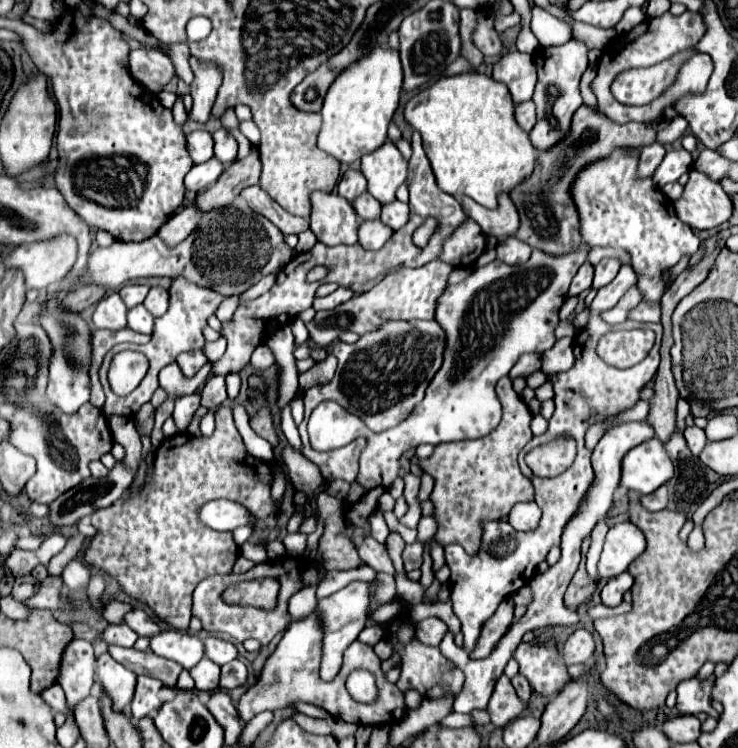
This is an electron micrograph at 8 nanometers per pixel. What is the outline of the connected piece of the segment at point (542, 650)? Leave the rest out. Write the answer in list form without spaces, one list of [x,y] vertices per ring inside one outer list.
[[[555,637],[539,643],[519,643],[513,659],[519,663],[519,671],[527,677],[533,693],[541,697],[555,697],[571,681]]]

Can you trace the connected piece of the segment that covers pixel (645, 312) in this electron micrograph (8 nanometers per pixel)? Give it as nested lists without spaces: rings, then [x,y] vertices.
[[[639,303],[637,307],[633,307],[629,313],[627,313],[627,319],[633,319],[633,321],[651,321],[651,323],[659,323],[659,315],[661,315],[661,309],[651,305],[651,303]]]

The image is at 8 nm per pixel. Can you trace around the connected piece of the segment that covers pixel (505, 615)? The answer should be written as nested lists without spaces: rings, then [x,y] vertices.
[[[505,599],[499,605],[499,609],[495,611],[495,615],[483,625],[481,637],[479,637],[477,647],[471,653],[471,657],[473,659],[479,659],[479,657],[491,655],[491,651],[499,643],[499,637],[505,635],[505,631],[511,627],[511,623],[513,623],[513,599]]]

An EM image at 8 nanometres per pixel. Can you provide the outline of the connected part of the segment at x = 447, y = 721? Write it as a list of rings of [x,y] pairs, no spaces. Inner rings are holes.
[[[451,711],[447,717],[443,717],[439,721],[439,725],[441,727],[451,727],[451,729],[455,729],[455,727],[471,727],[471,715],[461,715],[461,713]]]

